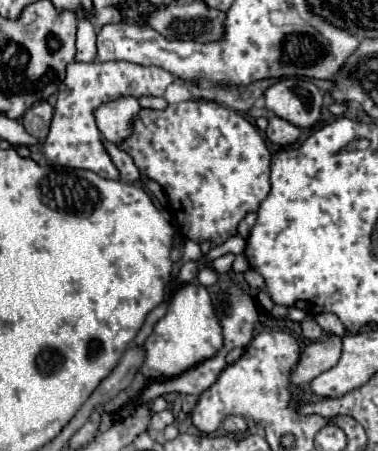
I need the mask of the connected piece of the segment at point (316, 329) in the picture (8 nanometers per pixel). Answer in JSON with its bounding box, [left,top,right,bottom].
[301,319,323,339]

